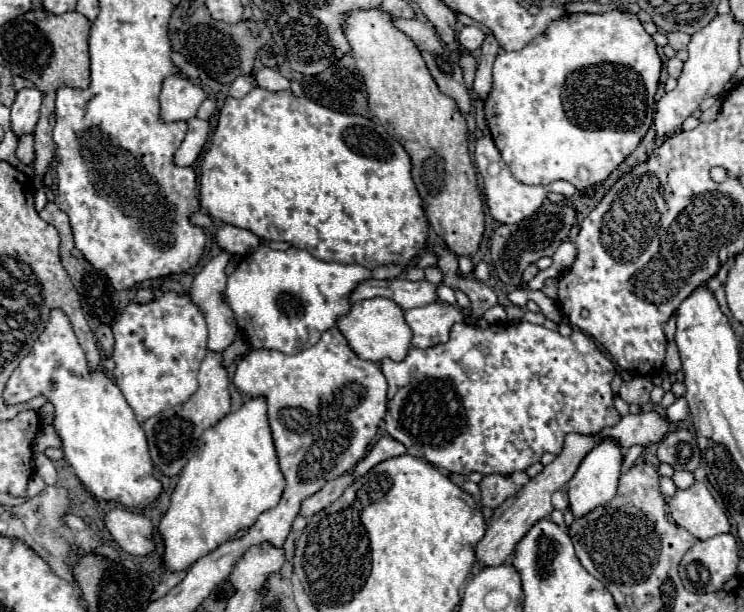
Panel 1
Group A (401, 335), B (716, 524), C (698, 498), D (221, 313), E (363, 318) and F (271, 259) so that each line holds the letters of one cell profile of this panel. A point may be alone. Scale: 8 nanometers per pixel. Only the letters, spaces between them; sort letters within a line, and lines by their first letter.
A E
B C
D
F

